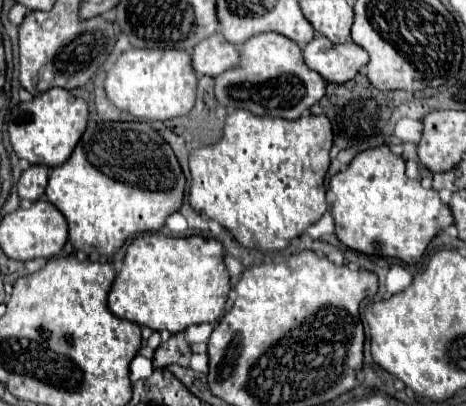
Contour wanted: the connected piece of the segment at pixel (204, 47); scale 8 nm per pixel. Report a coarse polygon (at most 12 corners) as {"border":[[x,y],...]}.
{"border":[[221,32],[193,50],[199,76],[219,76],[239,64],[239,48]]}

